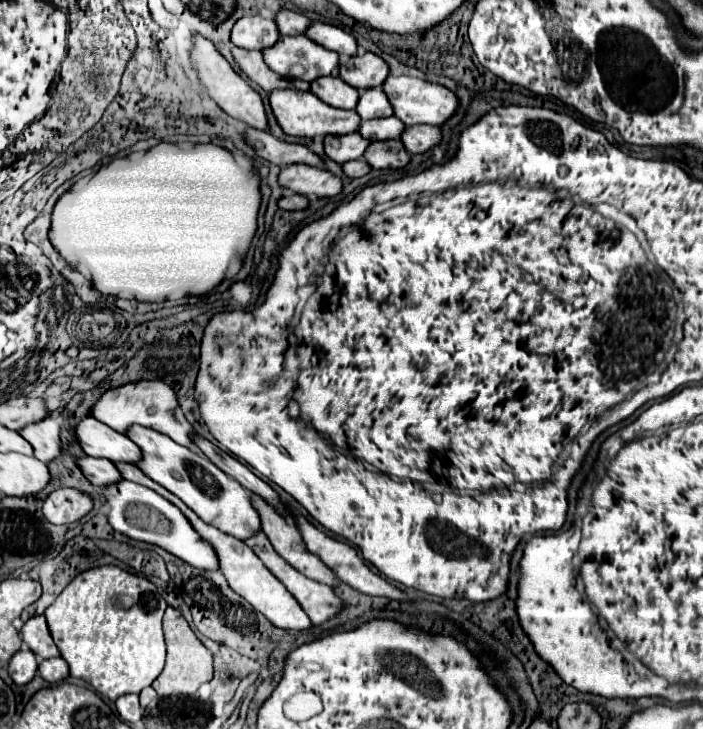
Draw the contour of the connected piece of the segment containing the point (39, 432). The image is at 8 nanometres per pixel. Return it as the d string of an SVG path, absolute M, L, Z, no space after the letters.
M45 418L35 424L27 424L19 432L35 450L37 460L51 462L61 454L61 442L59 442L59 424L51 418Z

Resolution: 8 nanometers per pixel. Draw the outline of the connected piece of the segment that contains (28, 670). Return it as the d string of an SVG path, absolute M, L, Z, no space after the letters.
M21 648L9 662L9 676L15 684L27 684L37 672L37 658L29 648Z

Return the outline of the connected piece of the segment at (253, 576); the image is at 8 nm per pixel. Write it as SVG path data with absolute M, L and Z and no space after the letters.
M115 462L115 466L117 466L117 470L121 472L121 476L123 476L125 480L143 484L143 486L155 490L157 494L161 494L163 498L167 498L171 504L175 504L175 506L185 514L185 518L191 522L191 526L197 530L197 534L199 534L205 542L209 542L211 548L215 550L217 560L219 560L219 570L221 570L221 574L225 576L225 580L229 582L229 586L231 586L241 598L245 598L255 610L259 610L261 614L265 614L277 628L285 628L285 630L305 630L305 628L311 626L311 620L309 620L309 616L303 612L303 608L299 606L299 602L297 602L297 600L291 596L291 592L265 568L265 564L253 554L253 550L251 550L249 546L245 546L245 542L235 540L233 536L229 536L229 534L225 534L225 532L221 532L221 530L217 530L217 528L205 524L205 522L203 522L191 508L187 508L177 496L173 496L171 492L167 492L163 486L157 486L153 480L145 478L145 474L141 474L141 470L139 470L137 466L127 464L127 462Z

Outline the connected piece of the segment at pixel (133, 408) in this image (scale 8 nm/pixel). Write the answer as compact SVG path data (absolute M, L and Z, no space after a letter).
M139 380L139 382L119 386L119 388L105 390L103 396L93 404L91 416L95 416L99 422L111 426L117 432L125 432L127 426L139 424L139 426L157 430L157 432L173 438L177 444L195 448L195 444L189 438L189 434L193 432L193 426L185 420L179 404L177 404L177 396L175 396L173 388L161 380Z

